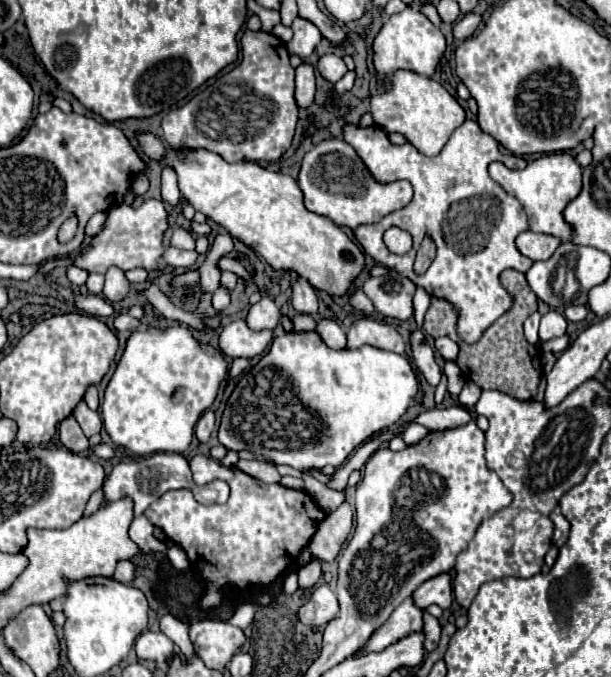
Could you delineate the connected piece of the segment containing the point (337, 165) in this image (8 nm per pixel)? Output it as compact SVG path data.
M324 139L304 155L298 185L304 193L308 211L328 217L338 227L350 229L378 223L386 215L406 207L412 201L412 187L408 181L378 183L370 175L358 153L342 139Z

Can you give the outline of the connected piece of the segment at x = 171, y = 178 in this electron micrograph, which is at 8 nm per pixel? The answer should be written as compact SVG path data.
M166 165L162 169L162 199L168 201L170 205L178 205L178 199L180 199L180 191L178 191L178 177L176 177L176 171Z

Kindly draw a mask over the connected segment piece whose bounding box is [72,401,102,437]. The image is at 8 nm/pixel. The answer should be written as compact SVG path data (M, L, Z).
M84 401L78 403L78 407L74 409L72 415L76 417L76 421L78 421L78 425L80 425L80 429L84 431L86 437L92 437L94 433L100 433L102 419L100 419L100 415L96 411L90 411Z

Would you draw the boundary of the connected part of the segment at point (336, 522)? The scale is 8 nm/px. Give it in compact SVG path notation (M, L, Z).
M344 501L336 511L327 515L326 523L318 525L318 531L310 541L310 553L314 561L332 563L338 557L352 531L354 516L355 508Z

